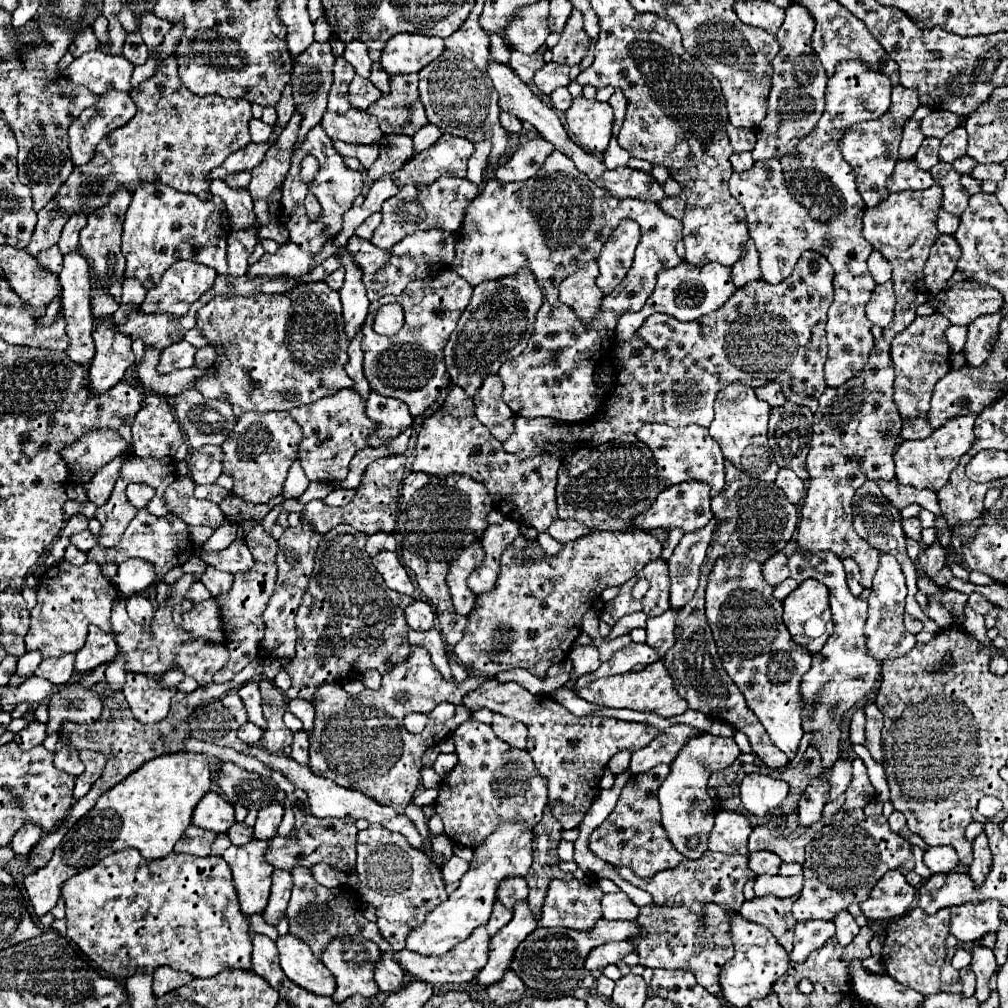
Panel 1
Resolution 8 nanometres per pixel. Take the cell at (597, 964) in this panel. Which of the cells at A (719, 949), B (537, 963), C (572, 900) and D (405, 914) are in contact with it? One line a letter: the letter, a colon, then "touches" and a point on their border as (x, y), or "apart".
A: touches (634, 944)
B: touches (599, 946)
C: apart
D: apart

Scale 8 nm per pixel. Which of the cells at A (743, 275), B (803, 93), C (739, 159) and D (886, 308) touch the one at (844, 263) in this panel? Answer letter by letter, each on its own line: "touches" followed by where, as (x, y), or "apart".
A: touches (758, 255)
B: touches (803, 136)
C: touches (745, 170)
D: touches (866, 305)

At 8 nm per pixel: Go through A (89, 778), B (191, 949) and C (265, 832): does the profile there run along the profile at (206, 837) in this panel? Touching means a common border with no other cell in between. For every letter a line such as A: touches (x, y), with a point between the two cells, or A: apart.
A: apart
B: touches (191, 854)
C: apart

